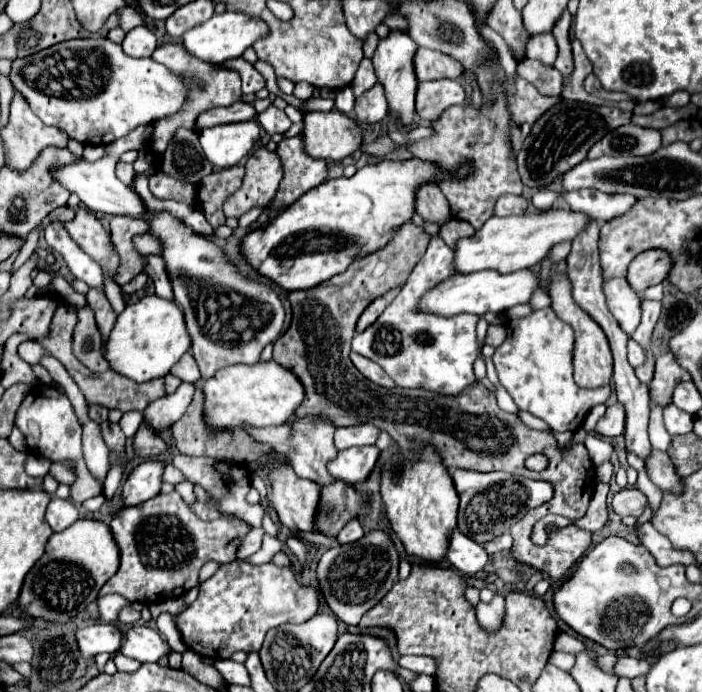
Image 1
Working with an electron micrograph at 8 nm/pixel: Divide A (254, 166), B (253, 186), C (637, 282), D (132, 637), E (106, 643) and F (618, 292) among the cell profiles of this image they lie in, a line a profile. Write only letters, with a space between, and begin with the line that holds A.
A B
C
D
E
F

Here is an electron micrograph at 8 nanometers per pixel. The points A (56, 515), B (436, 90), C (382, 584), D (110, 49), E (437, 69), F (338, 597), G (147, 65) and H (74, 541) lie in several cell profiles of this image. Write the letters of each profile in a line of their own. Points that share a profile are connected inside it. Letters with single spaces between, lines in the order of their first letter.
A
B
C F
D G
E
H

